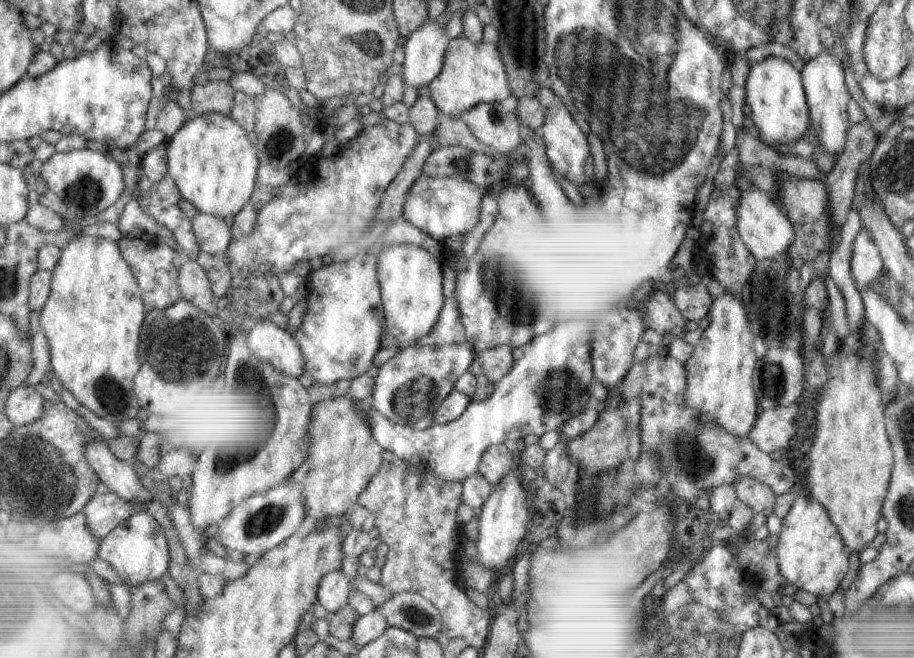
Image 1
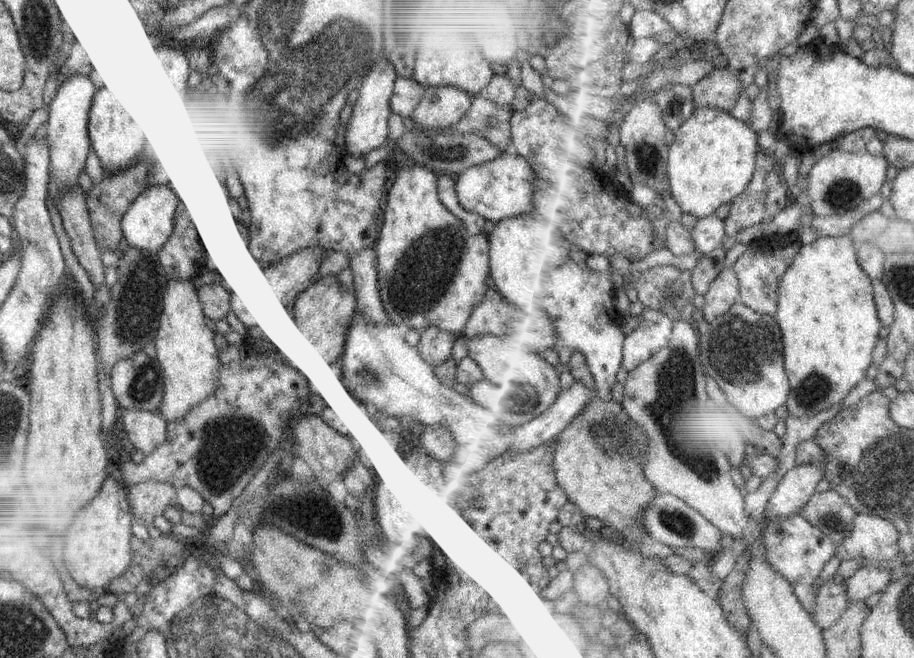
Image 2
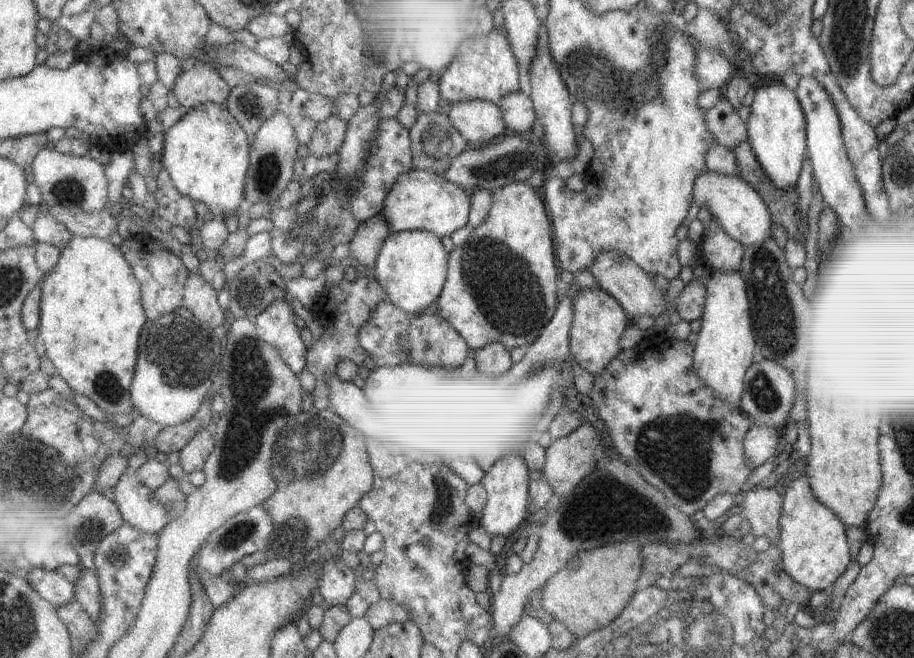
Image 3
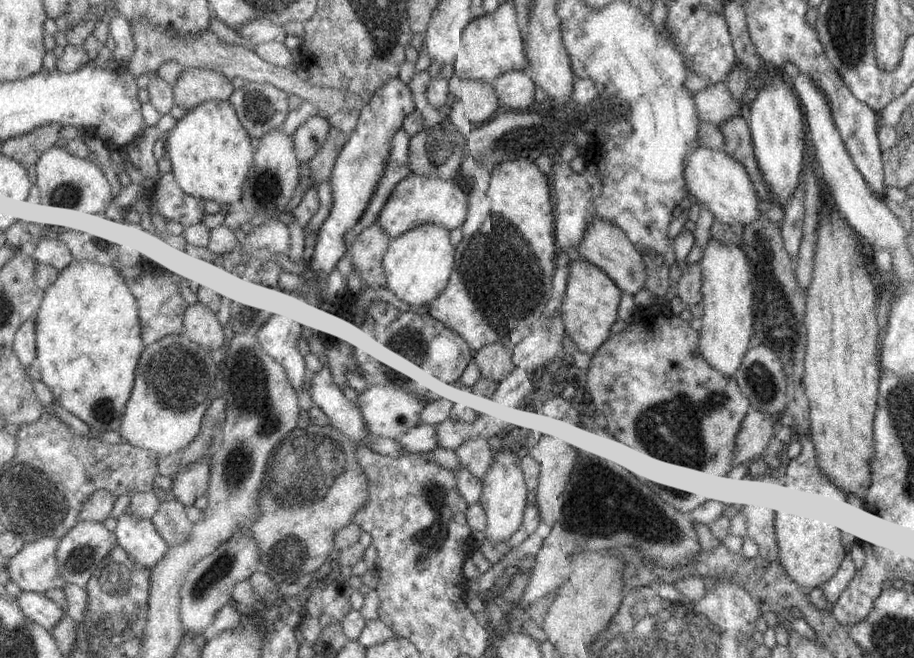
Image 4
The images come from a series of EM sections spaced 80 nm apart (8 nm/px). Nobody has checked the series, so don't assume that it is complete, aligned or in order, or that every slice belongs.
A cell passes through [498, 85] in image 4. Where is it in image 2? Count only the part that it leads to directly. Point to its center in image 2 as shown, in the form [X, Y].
[407, 92]

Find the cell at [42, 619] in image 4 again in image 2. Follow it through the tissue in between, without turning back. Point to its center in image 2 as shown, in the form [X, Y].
[868, 580]

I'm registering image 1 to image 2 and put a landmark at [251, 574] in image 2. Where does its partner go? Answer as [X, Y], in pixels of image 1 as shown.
[655, 575]

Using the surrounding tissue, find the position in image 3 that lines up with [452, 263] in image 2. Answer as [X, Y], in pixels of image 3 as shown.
[481, 283]

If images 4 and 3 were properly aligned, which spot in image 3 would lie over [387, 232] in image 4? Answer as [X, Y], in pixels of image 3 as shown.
[381, 232]

